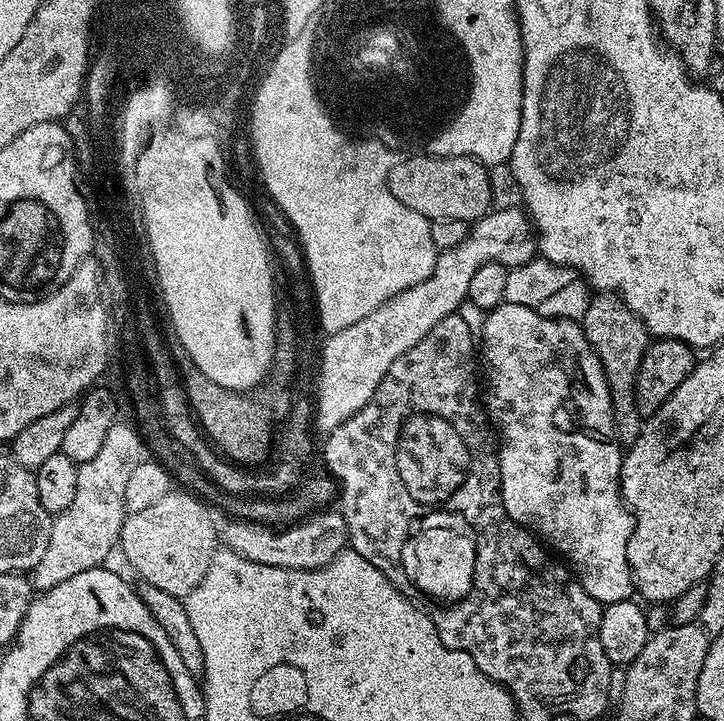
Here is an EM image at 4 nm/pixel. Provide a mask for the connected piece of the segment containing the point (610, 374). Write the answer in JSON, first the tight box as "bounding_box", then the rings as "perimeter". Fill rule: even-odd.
{"bounding_box":[582,294,650,446],"perimeter":[[[596,294],[591,297],[591,304],[586,310],[582,327],[594,354],[598,354],[602,370],[606,374],[616,438],[621,445],[630,446],[644,429],[645,417],[638,414],[634,390],[638,378],[638,366],[642,366],[642,358],[650,343],[646,326],[624,305],[619,296]]]}

